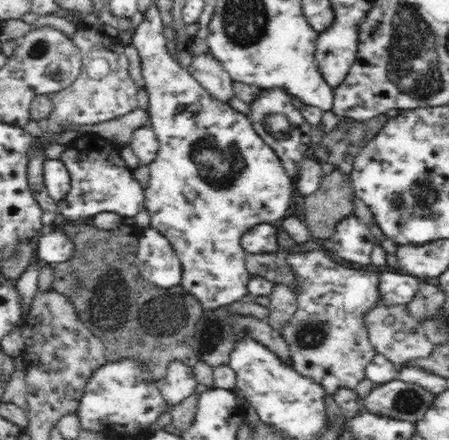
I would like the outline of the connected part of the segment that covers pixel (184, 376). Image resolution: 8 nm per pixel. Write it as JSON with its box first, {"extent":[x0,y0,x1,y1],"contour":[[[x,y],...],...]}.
{"extent":[159,359,200,405],"contour":[[[174,359],[164,368],[166,376],[160,380],[159,385],[168,405],[178,404],[191,394],[199,392],[200,384],[192,373],[193,367],[186,365],[186,362]]]}

